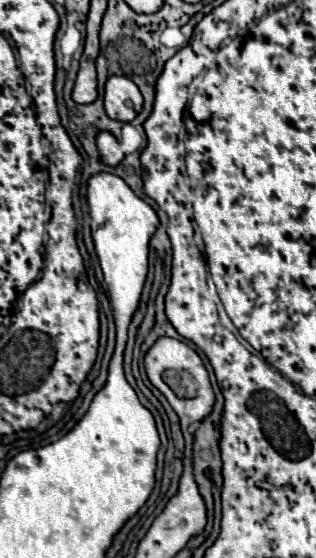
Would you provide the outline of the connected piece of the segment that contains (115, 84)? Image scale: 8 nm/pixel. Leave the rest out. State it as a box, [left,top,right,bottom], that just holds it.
[104,76,142,122]

